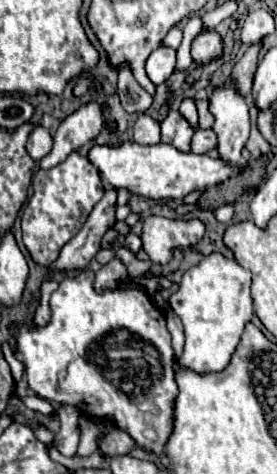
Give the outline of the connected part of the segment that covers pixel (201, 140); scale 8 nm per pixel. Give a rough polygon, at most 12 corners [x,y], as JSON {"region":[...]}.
{"region":[[198,129],[192,137],[192,153],[208,153],[216,147],[212,129]]}

